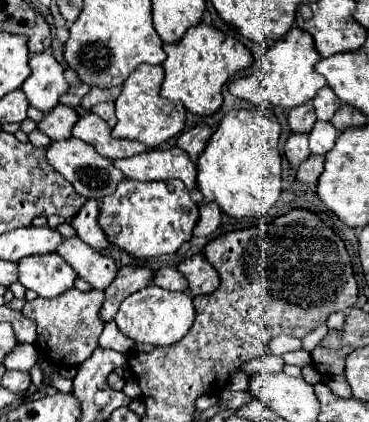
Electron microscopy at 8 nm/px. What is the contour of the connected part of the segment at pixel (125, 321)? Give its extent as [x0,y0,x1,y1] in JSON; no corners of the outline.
[116,285,196,345]

